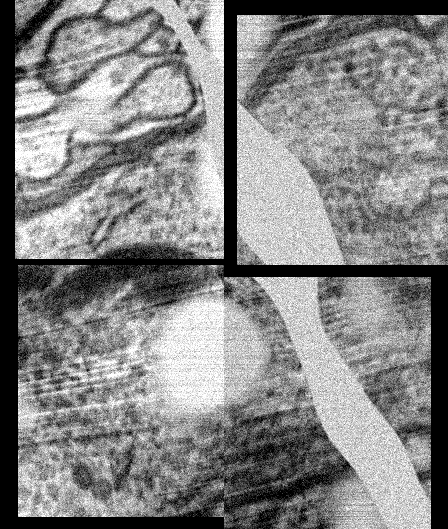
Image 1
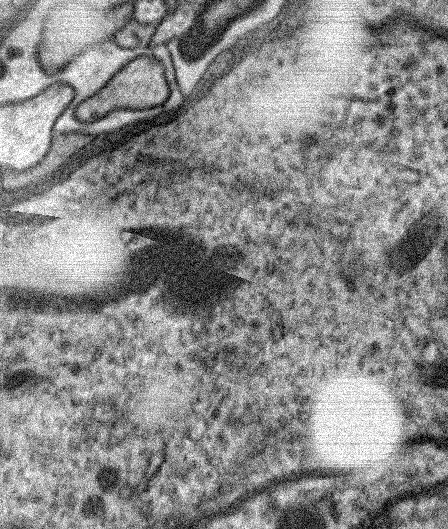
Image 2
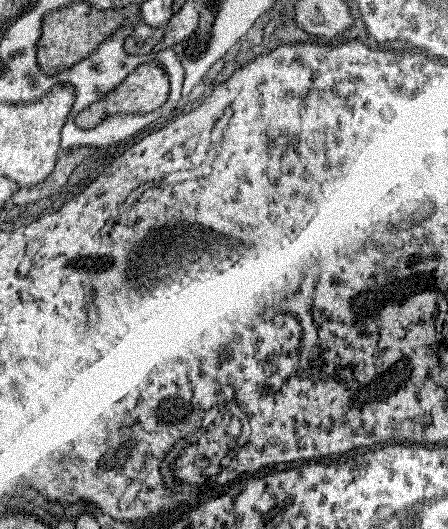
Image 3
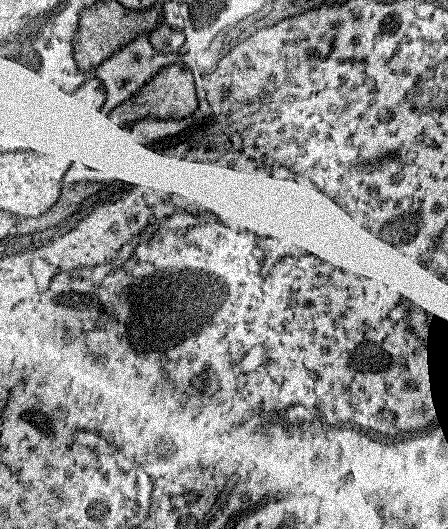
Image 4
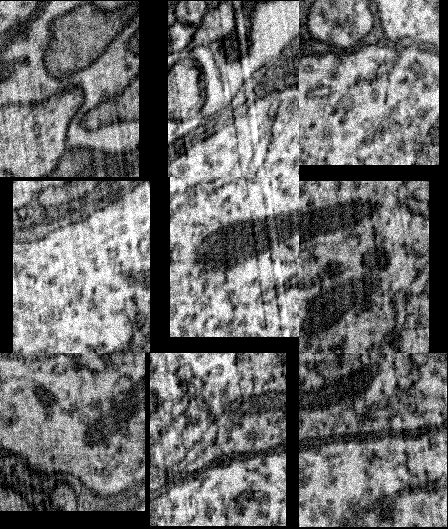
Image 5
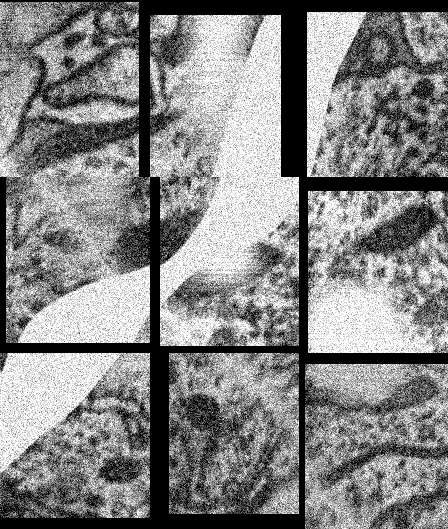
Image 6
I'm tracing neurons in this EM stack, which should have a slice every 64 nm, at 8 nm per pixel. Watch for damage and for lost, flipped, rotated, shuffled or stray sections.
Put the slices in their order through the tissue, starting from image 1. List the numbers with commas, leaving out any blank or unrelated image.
1, 2, 4, 6, 3, 5

